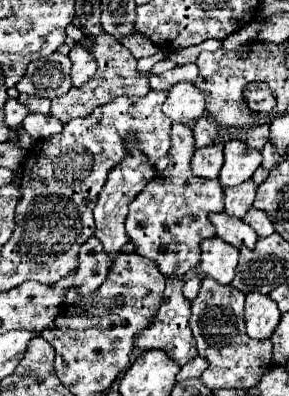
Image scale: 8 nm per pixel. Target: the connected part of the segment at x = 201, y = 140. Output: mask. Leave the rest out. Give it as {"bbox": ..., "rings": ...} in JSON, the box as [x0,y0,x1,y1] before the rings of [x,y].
{"bbox":[192,118,218,148],"rings":[[[200,118],[194,126],[192,126],[192,132],[194,132],[194,140],[196,140],[196,148],[204,148],[204,146],[210,146],[216,138],[216,132],[218,128],[208,122],[206,118]]]}

